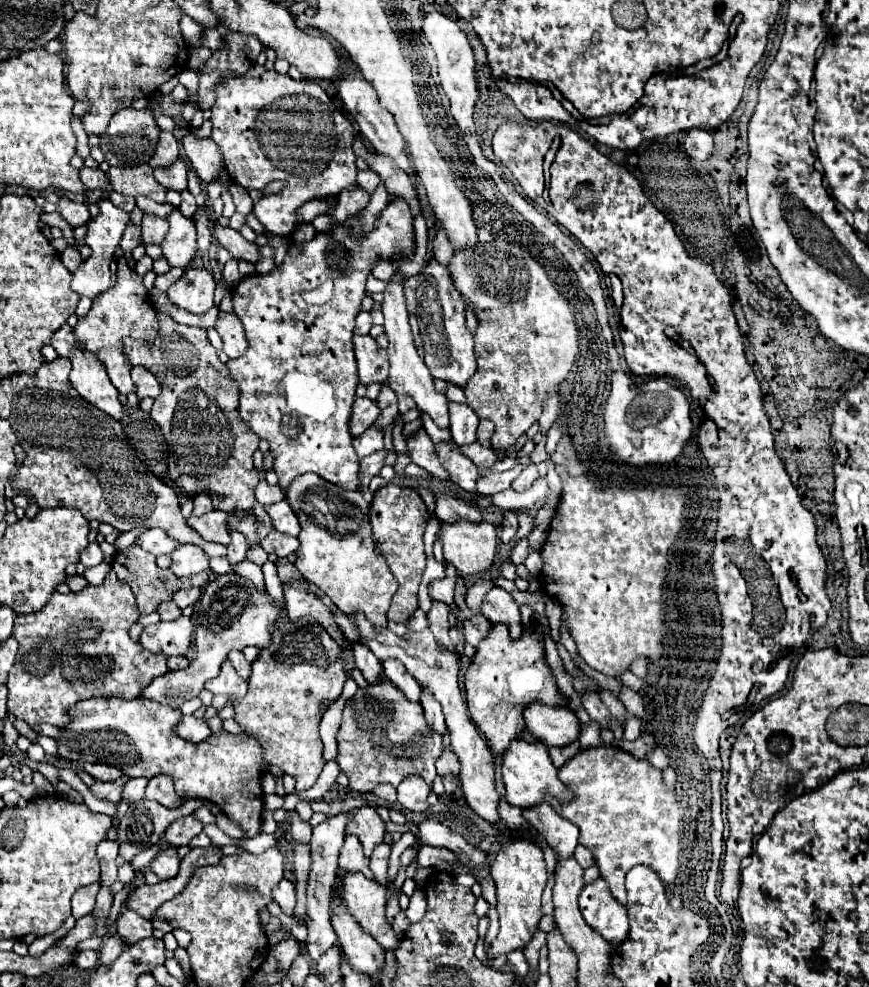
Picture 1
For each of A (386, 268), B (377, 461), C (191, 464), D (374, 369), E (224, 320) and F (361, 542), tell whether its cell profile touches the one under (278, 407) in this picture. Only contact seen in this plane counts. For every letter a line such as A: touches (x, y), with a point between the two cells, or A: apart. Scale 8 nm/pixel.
A: touches (377, 262)
B: touches (358, 474)
C: touches (238, 403)
D: touches (355, 360)
E: touches (244, 335)
F: touches (323, 479)

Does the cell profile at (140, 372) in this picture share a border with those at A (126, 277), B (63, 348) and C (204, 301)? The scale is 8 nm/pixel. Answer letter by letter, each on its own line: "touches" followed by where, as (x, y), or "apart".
A: touches (132, 379)
B: apart
C: apart

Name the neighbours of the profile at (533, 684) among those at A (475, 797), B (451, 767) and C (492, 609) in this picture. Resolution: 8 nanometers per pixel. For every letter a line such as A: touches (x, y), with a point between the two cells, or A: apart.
A: touches (474, 723)
B: apart
C: touches (509, 631)

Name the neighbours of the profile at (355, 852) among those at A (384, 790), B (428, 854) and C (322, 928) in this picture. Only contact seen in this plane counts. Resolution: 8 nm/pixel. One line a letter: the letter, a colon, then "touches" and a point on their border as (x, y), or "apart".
A: apart
B: apart
C: touches (339, 852)

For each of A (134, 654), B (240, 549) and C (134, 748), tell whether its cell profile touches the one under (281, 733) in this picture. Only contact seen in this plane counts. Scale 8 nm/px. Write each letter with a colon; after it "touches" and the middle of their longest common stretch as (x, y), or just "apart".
A: apart
B: apart
C: touches (258, 742)

